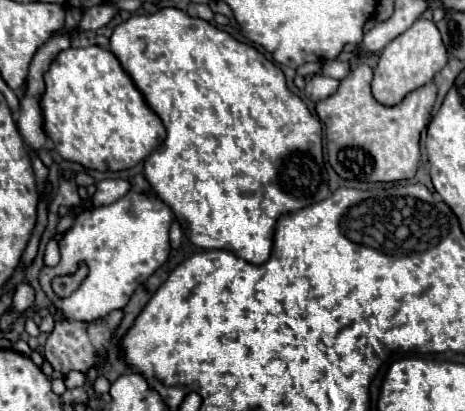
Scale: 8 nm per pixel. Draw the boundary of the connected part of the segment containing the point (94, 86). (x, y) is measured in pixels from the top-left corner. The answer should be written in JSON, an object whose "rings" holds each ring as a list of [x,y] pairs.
{"rings":[[[100,46],[62,50],[50,64],[50,70],[44,74],[44,82],[46,82],[46,92],[42,96],[44,130],[64,160],[78,162],[86,168],[100,172],[118,172],[134,168],[166,138],[166,128],[162,120],[146,104],[142,92],[136,88],[128,72],[122,68],[118,58],[110,50],[104,50]]]}

